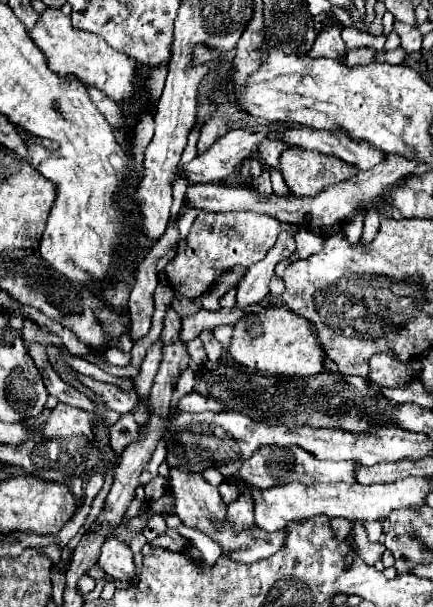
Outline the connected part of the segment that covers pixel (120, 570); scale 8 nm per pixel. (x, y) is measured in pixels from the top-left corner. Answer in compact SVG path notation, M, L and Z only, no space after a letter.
M111 535L103 543L101 555L99 555L99 565L115 581L129 581L129 583L133 583L135 577L137 577L137 569L133 565L133 551L129 549L127 543L123 543L115 535Z

